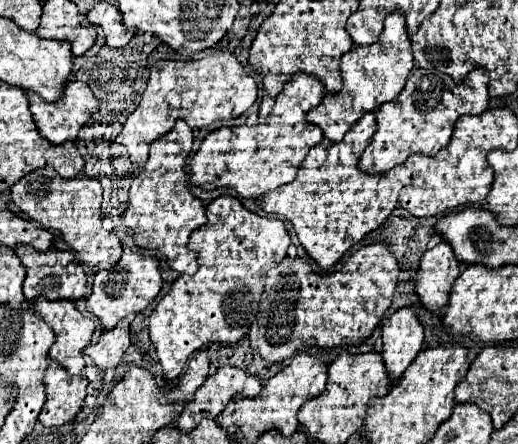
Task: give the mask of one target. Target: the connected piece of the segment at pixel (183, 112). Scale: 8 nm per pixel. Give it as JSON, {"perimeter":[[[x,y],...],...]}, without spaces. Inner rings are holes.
{"perimeter":[[[214,51],[208,57],[196,61],[160,59],[150,69],[148,87],[138,109],[126,119],[120,139],[116,141],[126,145],[130,159],[136,163],[136,167],[142,167],[148,159],[150,143],[166,135],[174,127],[176,119],[184,119],[192,129],[200,129],[218,119],[242,115],[254,105],[256,97],[258,85],[254,77],[244,71],[244,65],[234,57],[232,51]]]}

